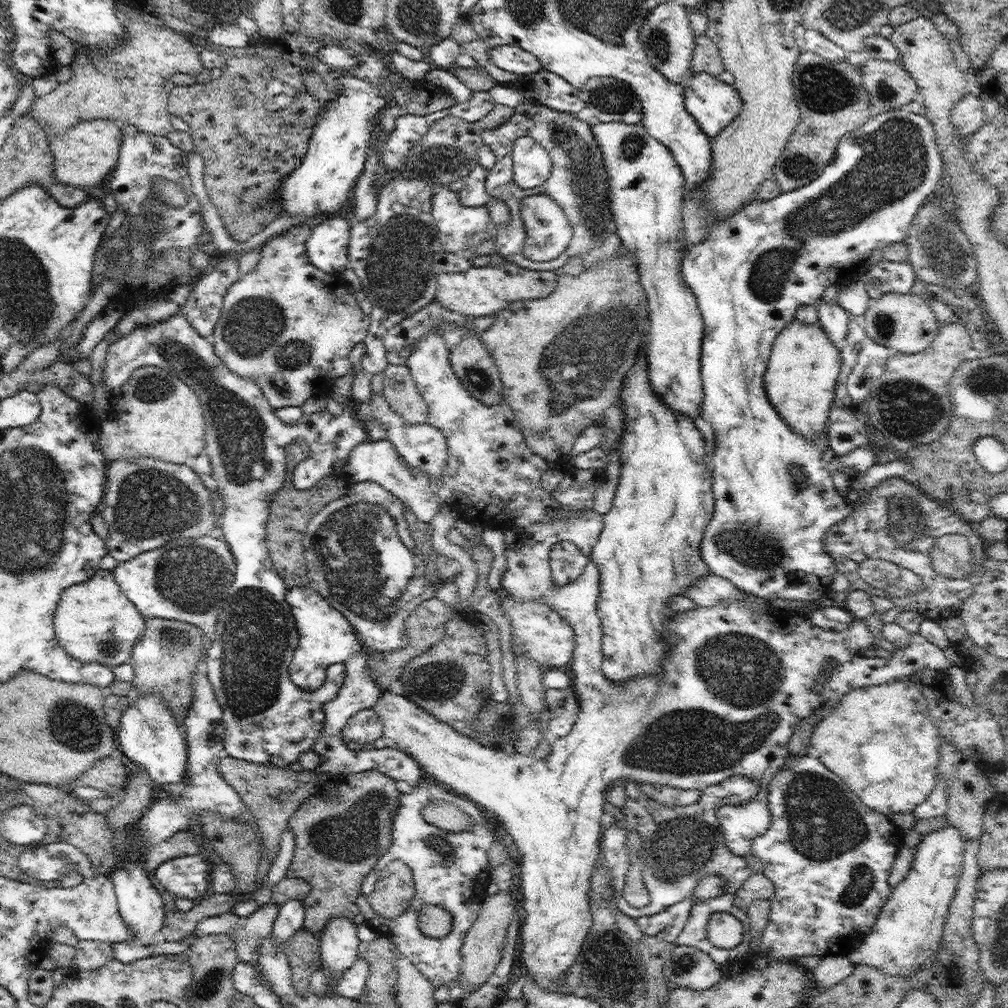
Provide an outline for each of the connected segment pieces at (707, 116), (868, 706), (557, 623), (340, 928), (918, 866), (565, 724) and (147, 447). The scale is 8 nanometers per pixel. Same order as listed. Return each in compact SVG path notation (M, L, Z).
M707 72L690 74L684 81L683 93L687 111L710 138L725 129L743 105L739 92L732 85Z
M908 678L908 682L898 679L888 684L850 690L840 698L840 704L832 712L825 714L811 734L811 746L818 751L818 759L824 766L837 774L868 808L884 815L914 811L937 783L941 738L938 727L930 720L927 700L918 687Z
M502 592L501 609L505 612L512 626L513 652L524 652L534 659L544 670L566 666L573 659L576 639L573 628L545 602L518 602L509 593Z
M345 916L331 918L320 933L321 963L327 970L327 980L339 978L358 959L361 940L354 921Z
M948 822L946 827L924 835L916 846L908 874L893 888L871 931L847 956L852 963L867 964L902 978L908 978L921 966L936 963L949 906L963 873L965 842L960 831Z
M572 687L564 690L546 688L544 704L547 708L544 717L546 730L553 738L566 737L580 714L577 694Z
M155 366L138 367L132 372L128 382L115 391L114 403L116 403L114 410L118 417L112 420L104 418L100 421L99 445L108 460L135 460L135 458L147 456L184 464L188 456L197 457L205 451L206 419L199 396L171 372Z

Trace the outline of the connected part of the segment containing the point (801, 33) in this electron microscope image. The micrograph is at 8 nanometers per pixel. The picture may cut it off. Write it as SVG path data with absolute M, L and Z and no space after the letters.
M802 24L795 28L795 43L799 46L801 54L813 52L834 62L845 61L848 56L844 49L826 38L821 32L806 28Z

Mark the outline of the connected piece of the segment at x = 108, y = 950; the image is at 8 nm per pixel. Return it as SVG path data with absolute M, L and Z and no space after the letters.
M79 940L76 946L77 953L72 961L72 969L89 971L106 966L114 960L113 943L104 941Z

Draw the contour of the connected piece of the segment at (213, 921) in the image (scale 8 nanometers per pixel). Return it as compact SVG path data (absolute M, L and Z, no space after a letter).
M270 903L246 917L240 917L230 911L200 920L196 925L195 934L198 937L208 934L230 934L234 936L234 947L240 962L250 964L257 970L259 979L271 988L264 969L258 965L257 950L265 936L272 934L273 924L279 913L279 905Z

